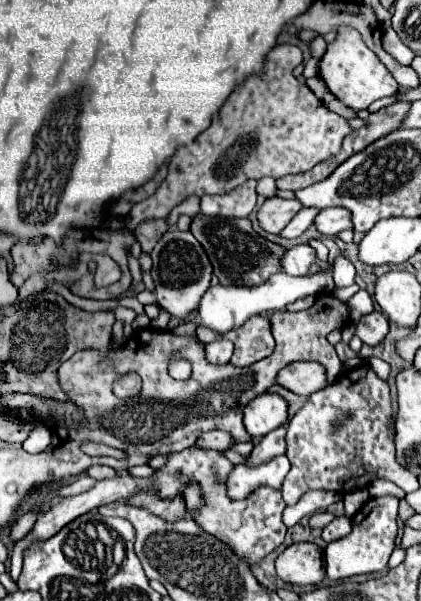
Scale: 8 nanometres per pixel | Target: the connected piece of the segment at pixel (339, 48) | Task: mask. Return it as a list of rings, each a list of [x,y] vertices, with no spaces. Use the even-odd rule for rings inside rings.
[[[338,28],[336,40],[328,44],[326,54],[320,60],[320,78],[328,86],[328,90],[348,108],[366,110],[374,100],[392,96],[398,92],[398,84],[388,72],[388,68],[378,60],[378,56],[364,44],[362,36],[354,28]]]

